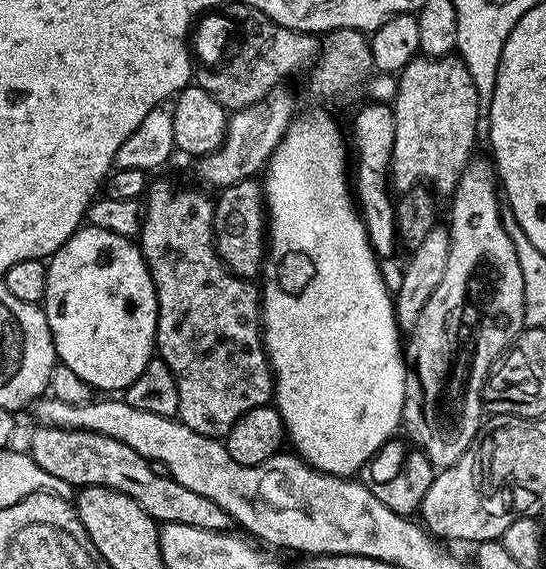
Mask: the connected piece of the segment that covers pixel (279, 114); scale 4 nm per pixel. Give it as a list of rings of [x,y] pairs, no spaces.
[[[281,85],[273,88],[264,99],[235,110],[227,118],[222,146],[195,162],[197,173],[206,184],[223,189],[232,183],[251,180],[265,168],[295,116],[292,95],[287,87]]]

